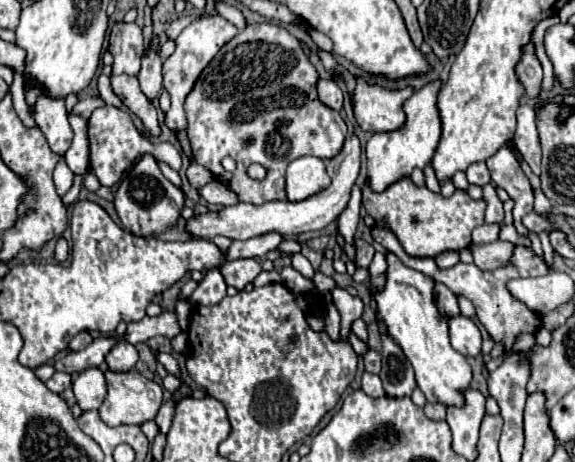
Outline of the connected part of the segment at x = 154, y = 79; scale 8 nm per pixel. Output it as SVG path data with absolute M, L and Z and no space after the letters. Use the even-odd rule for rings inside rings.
M152 40L152 46L142 60L142 70L138 74L138 82L140 82L140 90L146 94L146 98L150 102L154 102L154 98L160 96L160 90L162 90L162 58L158 56L156 40Z

